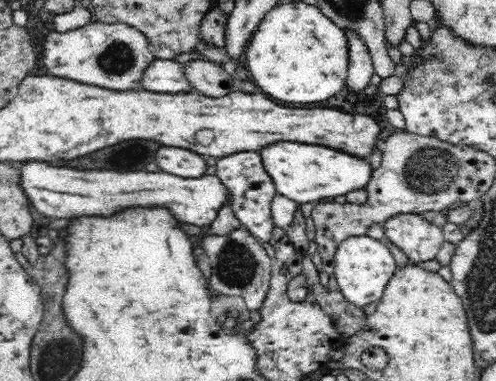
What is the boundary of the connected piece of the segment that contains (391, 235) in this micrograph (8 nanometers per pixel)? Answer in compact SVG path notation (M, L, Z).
M421 214L390 216L383 228L384 236L403 250L412 263L435 259L445 242L442 228L427 221Z

